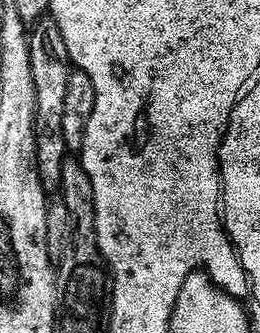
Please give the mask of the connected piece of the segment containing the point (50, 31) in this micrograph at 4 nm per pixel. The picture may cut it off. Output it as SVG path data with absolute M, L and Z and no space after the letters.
M42 16L32 23L27 34L31 80L35 80L35 148L37 149L37 178L45 188L57 188L61 184L61 169L67 157L64 144L62 117L63 99L66 98L67 78L71 69L69 53L63 44L63 32L52 16Z

